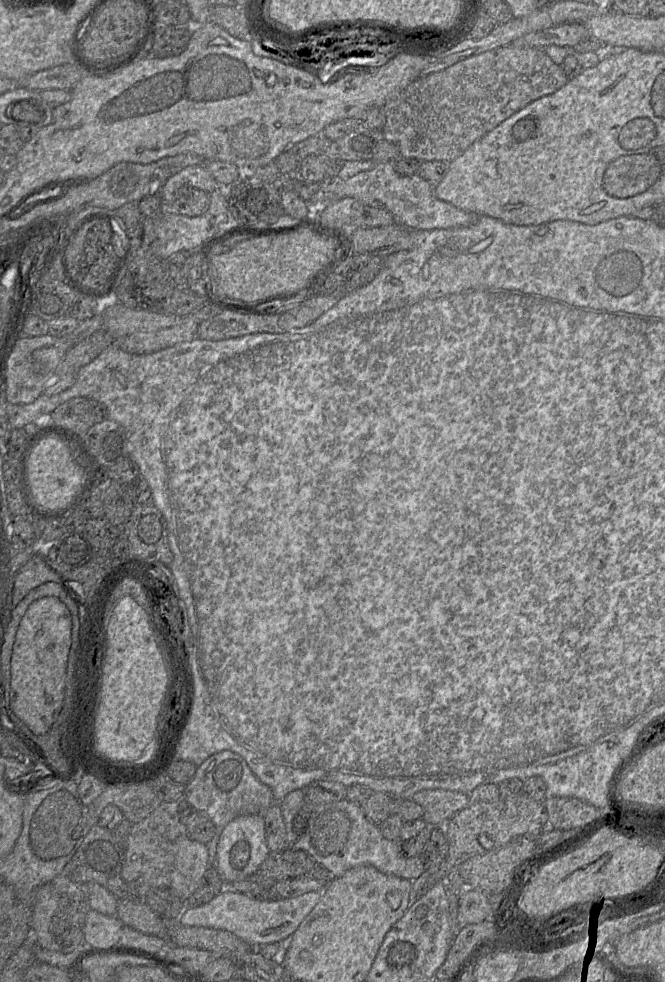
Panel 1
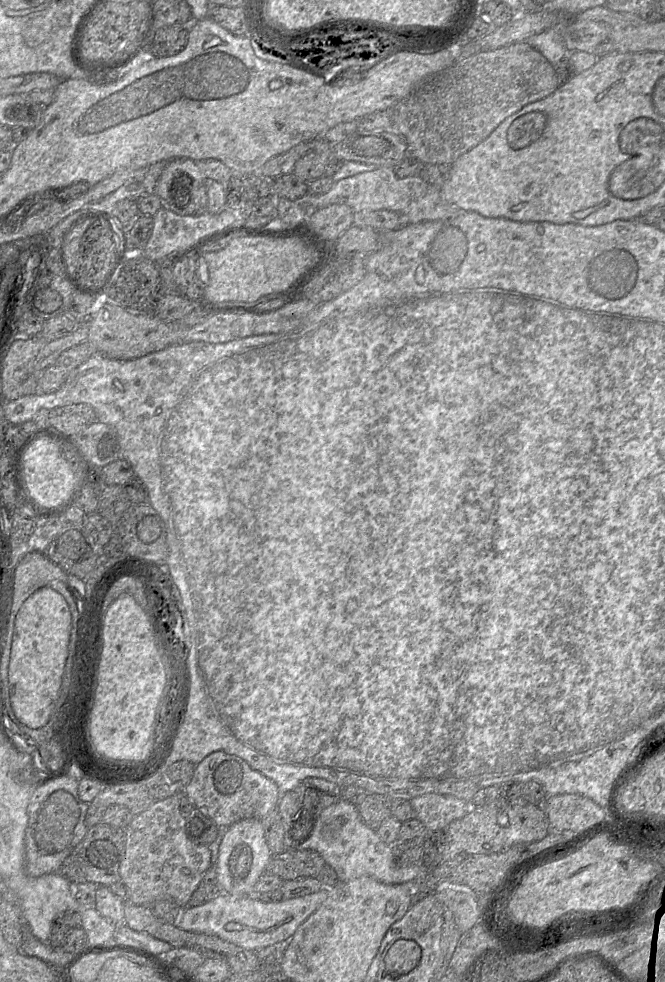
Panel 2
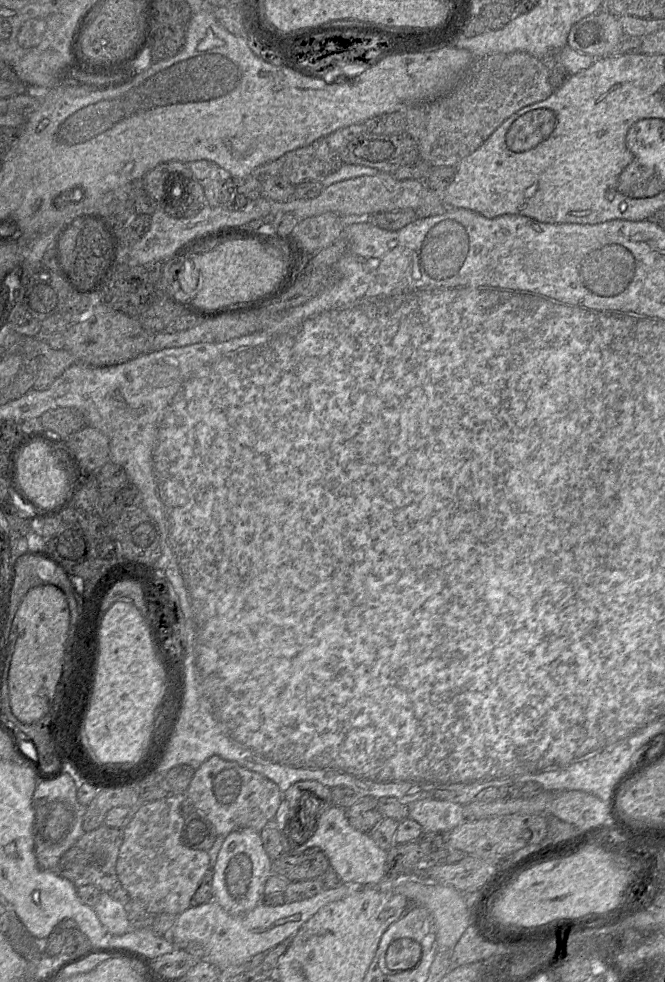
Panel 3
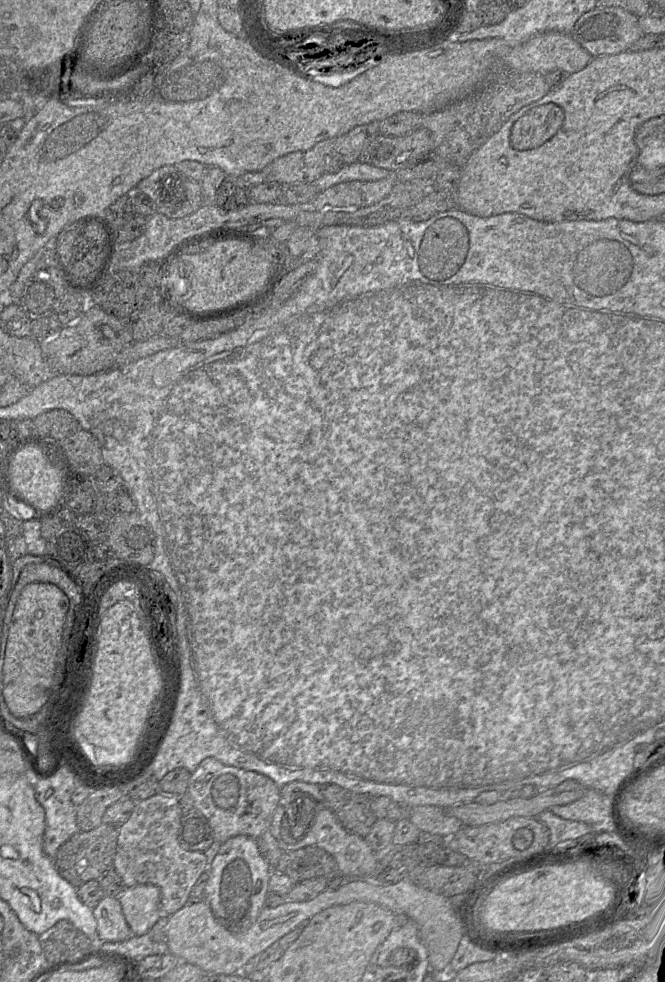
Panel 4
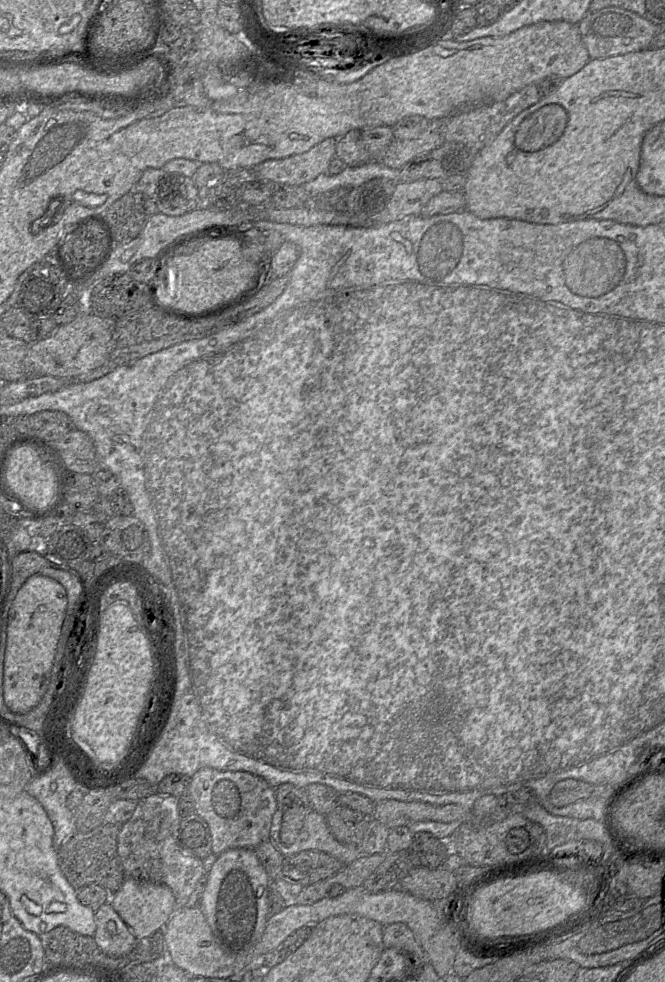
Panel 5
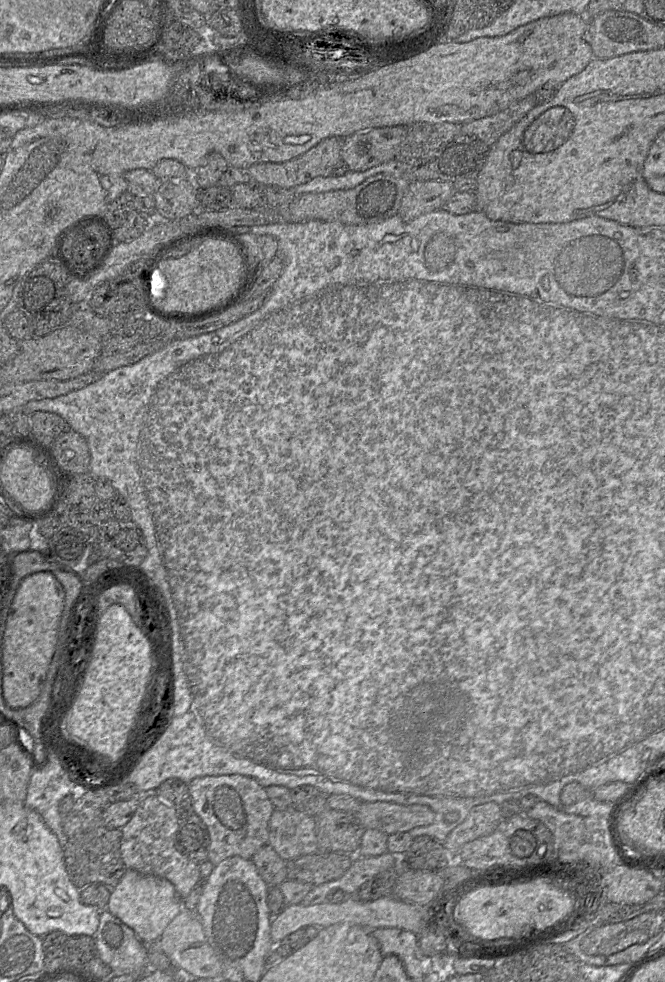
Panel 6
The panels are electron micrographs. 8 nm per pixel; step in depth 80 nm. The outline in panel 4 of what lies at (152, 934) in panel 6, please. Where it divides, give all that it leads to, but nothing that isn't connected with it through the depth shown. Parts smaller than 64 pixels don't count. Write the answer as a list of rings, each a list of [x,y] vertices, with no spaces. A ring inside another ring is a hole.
[[[152,884],[126,887],[117,897],[133,935],[147,934],[161,917],[160,889]]]

